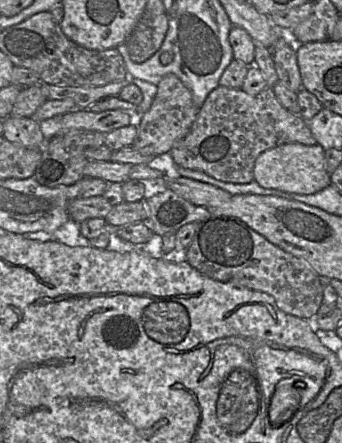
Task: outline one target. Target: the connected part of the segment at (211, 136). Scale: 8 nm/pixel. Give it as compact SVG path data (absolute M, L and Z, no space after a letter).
M219 85L208 94L190 131L173 145L170 155L179 167L201 171L223 182L250 183L254 180L256 158L263 151L286 143L300 143L306 146L317 144L301 116L285 109L272 88L266 87L256 95L249 95L241 88Z

